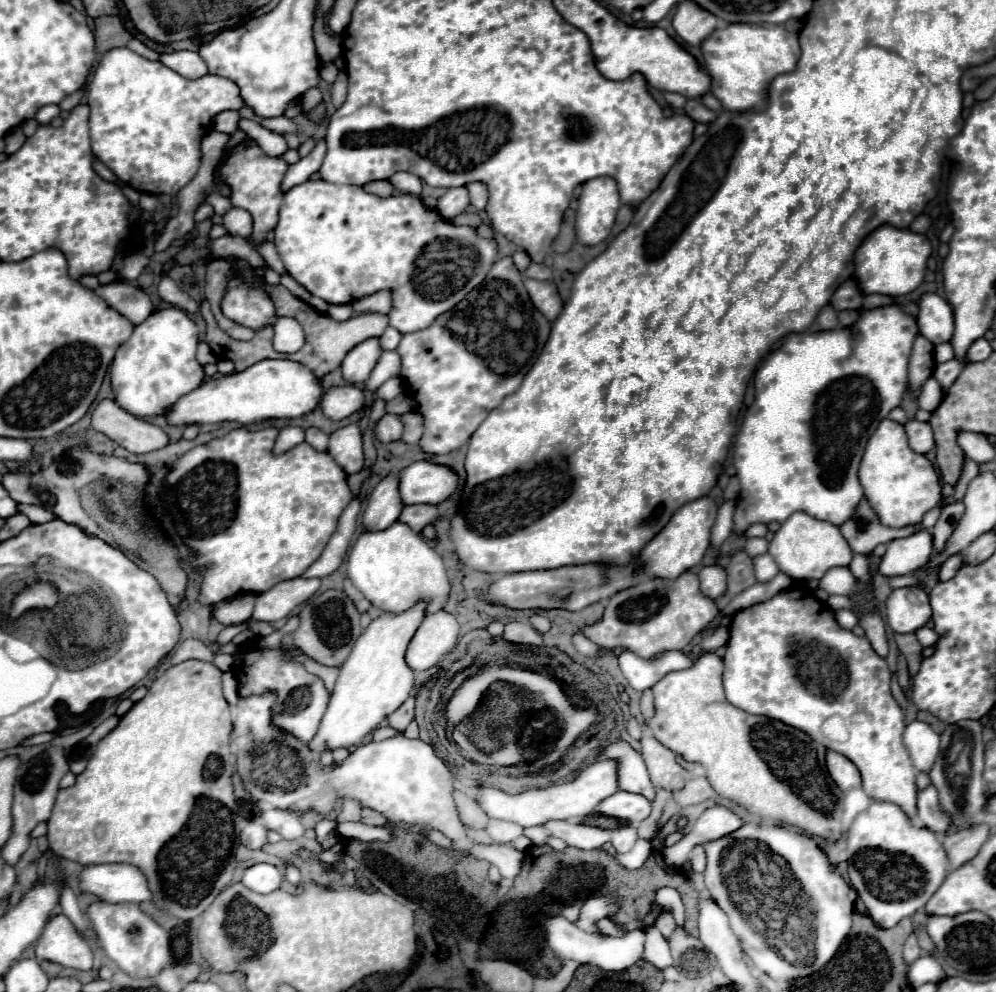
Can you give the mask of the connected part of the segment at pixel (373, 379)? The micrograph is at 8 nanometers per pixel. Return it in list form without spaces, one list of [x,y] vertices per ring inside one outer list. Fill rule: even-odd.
[[[382,352],[380,360],[376,362],[370,378],[366,380],[366,390],[378,390],[380,384],[384,384],[388,378],[398,376],[398,354],[392,352]]]

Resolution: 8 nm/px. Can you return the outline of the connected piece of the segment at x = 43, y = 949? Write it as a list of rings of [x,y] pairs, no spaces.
[[[62,914],[62,920],[50,920],[36,946],[38,960],[50,960],[74,970],[92,970],[92,948],[78,936],[74,924]]]

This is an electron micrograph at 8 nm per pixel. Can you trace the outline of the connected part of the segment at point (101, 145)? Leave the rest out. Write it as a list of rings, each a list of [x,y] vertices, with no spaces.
[[[112,48],[88,84],[88,106],[94,156],[138,192],[174,196],[198,172],[200,142],[212,128],[212,118],[246,104],[240,88],[224,76],[204,74],[190,80],[158,60],[146,60],[128,48]]]

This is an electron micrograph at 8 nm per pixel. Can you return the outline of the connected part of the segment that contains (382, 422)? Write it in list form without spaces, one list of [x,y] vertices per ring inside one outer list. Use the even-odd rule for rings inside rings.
[[[386,414],[384,418],[380,418],[374,426],[374,432],[376,432],[376,438],[380,442],[394,442],[394,440],[400,440],[402,436],[402,422],[398,420],[398,416],[394,414]]]

